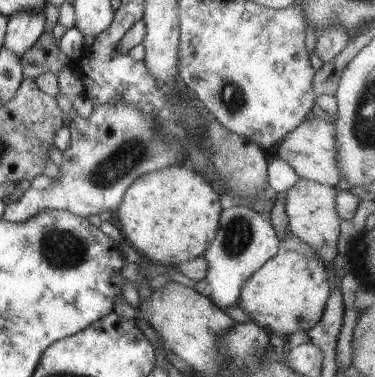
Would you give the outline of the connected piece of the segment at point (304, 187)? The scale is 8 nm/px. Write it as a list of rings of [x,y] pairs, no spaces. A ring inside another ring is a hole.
[[[298,179],[289,191],[286,191],[285,211],[288,216],[288,230],[314,247],[328,268],[332,268],[333,260],[338,254],[337,242],[341,233],[341,218],[337,213],[335,187],[308,179]]]

